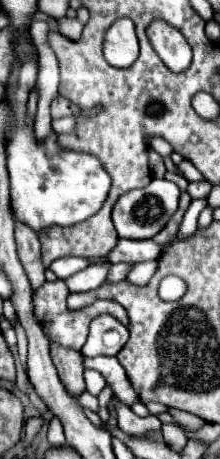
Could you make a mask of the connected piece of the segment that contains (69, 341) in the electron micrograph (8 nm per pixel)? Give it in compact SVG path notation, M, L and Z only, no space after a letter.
M55 280L55 282L45 282L41 288L33 290L33 316L35 320L41 324L47 340L51 344L61 344L65 348L73 348L73 350L81 350L85 340L87 340L87 330L89 330L89 322L99 316L99 314L113 314L117 320L121 320L127 326L127 312L117 304L117 302L109 302L109 300L97 300L87 308L79 308L79 310L69 310L67 308L67 296L69 290L65 286L63 280Z

